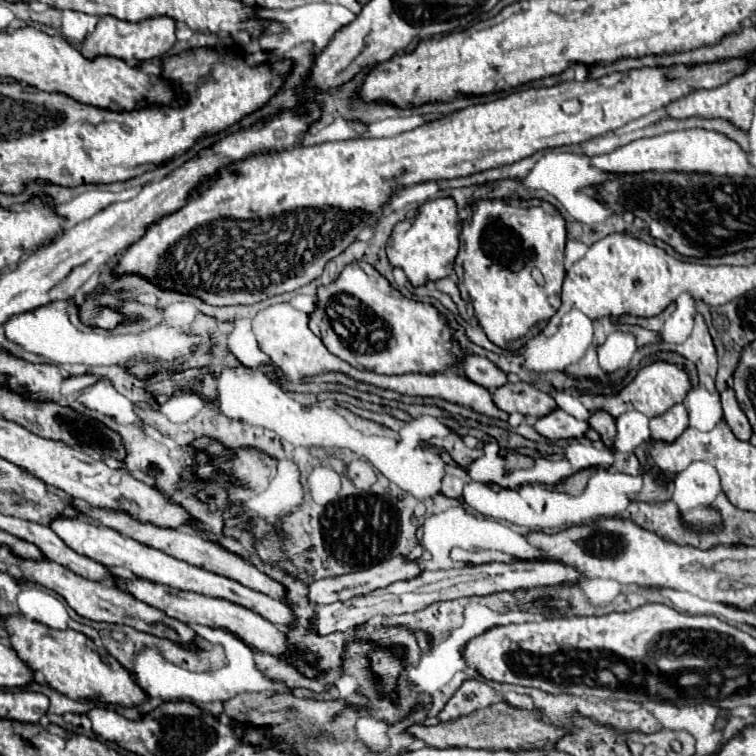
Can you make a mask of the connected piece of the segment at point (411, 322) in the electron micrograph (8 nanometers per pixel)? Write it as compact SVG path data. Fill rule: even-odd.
M368 262L348 264L340 276L326 288L318 288L318 310L310 322L314 334L322 338L326 348L352 364L354 368L372 370L376 374L442 374L456 368L466 352L454 340L454 330L446 316L442 316L432 304L410 300L402 296L392 284Z

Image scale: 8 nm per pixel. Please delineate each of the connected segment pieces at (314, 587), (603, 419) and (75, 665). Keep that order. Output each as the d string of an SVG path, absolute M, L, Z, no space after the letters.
M390 558L390 562L382 562L366 570L310 582L310 600L318 604L348 600L360 594L368 594L376 588L386 588L398 580L410 580L418 574L420 568L414 562L408 562L406 558Z
M604 410L590 412L588 422L590 422L590 426L592 426L596 432L600 432L600 436L602 436L602 440L604 440L606 446L612 446L612 444L614 444L616 422L614 422L614 418L612 418L608 412L604 412Z
M24 616L10 618L6 626L2 626L10 634L10 644L18 652L18 656L38 674L42 674L48 684L58 690L60 694L80 700L80 702L100 702L100 704L114 704L114 706L140 706L146 702L146 692L138 686L132 674L104 648L96 646L94 642L76 632L76 630L54 630L40 622L28 620Z

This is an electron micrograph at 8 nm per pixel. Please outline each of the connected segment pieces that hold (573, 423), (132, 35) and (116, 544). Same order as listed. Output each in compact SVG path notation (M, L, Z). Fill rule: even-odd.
M560 408L554 410L554 412L550 412L548 416L544 416L544 418L540 418L536 422L536 430L542 436L550 438L550 440L582 438L588 428L590 426L588 426L586 420L578 420L578 418L570 416L570 414L566 414L564 410L560 410Z
M102 16L96 24L96 30L82 42L80 52L88 58L114 56L128 64L134 64L140 60L150 60L150 58L168 54L170 48L174 46L174 42L176 42L176 22L168 16L148 18L142 22L126 22L126 20L118 20L114 16Z
M58 518L50 526L72 550L76 550L78 554L88 556L88 558L92 558L92 560L96 560L108 568L124 568L124 570L130 570L138 578L152 580L156 584L166 584L166 586L176 588L176 590L188 590L188 592L196 592L196 594L204 594L204 596L212 596L212 598L224 598L228 602L234 602L238 606L254 610L256 614L262 614L262 618L266 618L274 624L292 626L296 620L294 612L286 604L282 604L282 602L278 602L278 600L274 600L262 592L250 590L250 588L242 586L240 582L234 582L226 576L220 576L220 574L202 570L198 566L192 566L192 564L178 560L178 558L174 558L162 550L156 550L156 548L146 546L146 544L142 544L142 542L138 542L126 534L120 534L112 528L96 526L96 524L88 522L86 518Z

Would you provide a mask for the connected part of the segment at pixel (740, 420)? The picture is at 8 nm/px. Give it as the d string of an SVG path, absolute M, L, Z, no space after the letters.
M726 388L726 390L720 394L720 400L722 400L722 412L724 412L726 424L730 426L730 430L734 432L736 438L748 442L750 436L752 436L752 428L750 428L750 424L748 424L748 418L744 416L744 412L740 410L740 406L738 406L738 402L736 402L734 390L732 390L732 388Z

